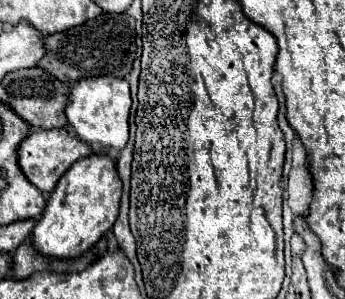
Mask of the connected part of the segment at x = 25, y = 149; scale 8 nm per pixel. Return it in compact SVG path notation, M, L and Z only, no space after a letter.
M60 127L60 129L40 129L40 131L34 129L26 135L26 139L18 147L18 165L20 165L22 173L26 175L26 179L34 187L38 187L44 195L48 195L56 187L58 179L66 173L66 169L74 161L78 161L82 157L88 157L88 155L92 155L92 149L84 141L80 141L76 137L70 137L70 133L64 127Z

